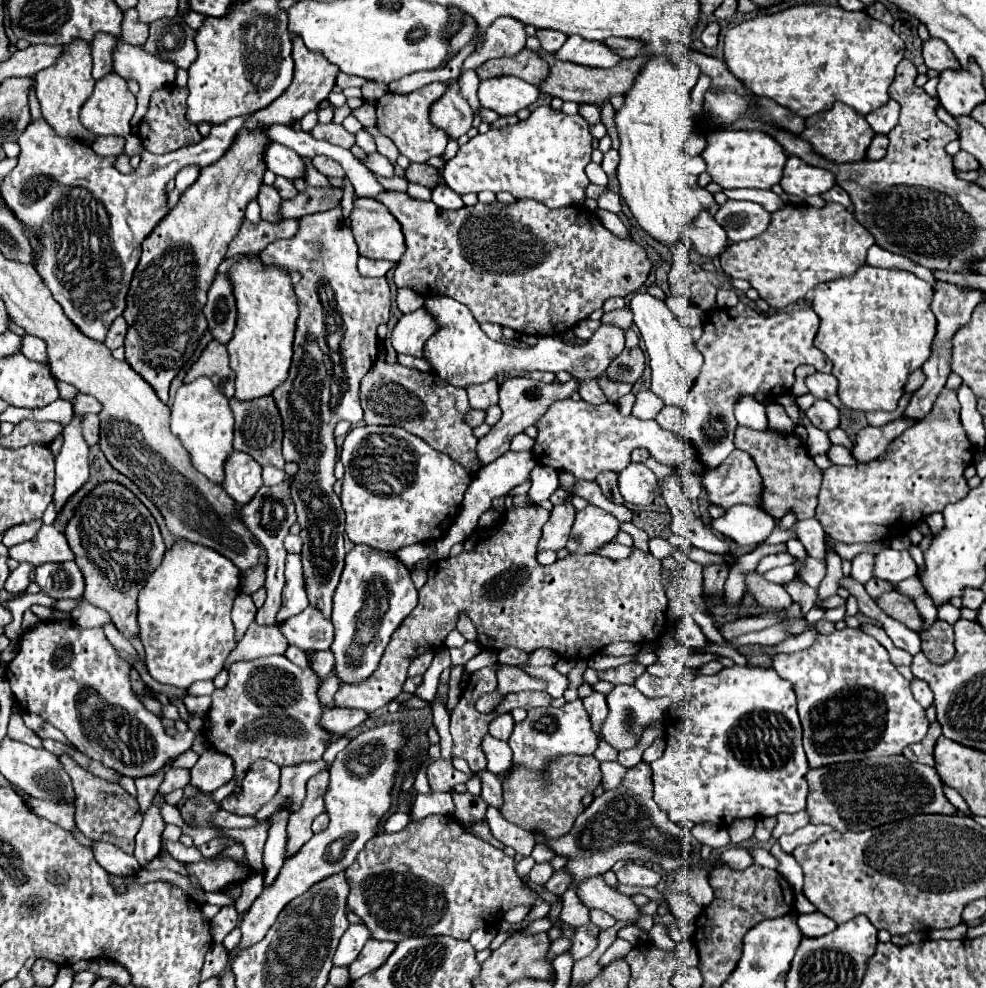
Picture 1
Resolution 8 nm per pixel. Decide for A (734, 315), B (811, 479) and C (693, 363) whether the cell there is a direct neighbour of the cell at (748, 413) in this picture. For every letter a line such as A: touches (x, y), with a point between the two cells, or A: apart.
A: touches (736, 403)
B: touches (753, 428)
C: apart

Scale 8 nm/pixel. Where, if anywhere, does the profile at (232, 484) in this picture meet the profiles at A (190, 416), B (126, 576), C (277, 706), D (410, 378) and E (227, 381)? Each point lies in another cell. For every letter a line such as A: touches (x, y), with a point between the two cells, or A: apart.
A: touches (223, 466)
B: apart
C: apart
D: apart
E: apart

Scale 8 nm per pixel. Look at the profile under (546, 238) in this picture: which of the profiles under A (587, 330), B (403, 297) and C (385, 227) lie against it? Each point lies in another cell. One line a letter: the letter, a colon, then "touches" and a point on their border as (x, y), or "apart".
A: touches (580, 321)
B: touches (413, 291)
C: touches (399, 225)

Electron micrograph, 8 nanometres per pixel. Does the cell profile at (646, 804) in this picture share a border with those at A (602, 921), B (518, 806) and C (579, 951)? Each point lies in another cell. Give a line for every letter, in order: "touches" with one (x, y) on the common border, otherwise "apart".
A: touches (589, 916)
B: touches (560, 835)
C: touches (584, 925)

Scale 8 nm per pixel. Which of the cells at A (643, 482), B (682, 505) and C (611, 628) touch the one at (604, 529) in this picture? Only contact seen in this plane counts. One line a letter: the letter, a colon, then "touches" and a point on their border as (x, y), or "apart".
A: apart
B: apart
C: touches (582, 553)

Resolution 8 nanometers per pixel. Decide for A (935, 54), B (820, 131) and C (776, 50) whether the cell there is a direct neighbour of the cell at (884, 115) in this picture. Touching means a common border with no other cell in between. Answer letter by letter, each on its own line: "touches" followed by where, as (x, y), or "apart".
A: apart
B: touches (869, 124)
C: touches (877, 108)

